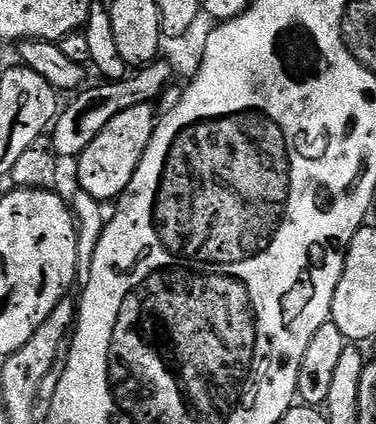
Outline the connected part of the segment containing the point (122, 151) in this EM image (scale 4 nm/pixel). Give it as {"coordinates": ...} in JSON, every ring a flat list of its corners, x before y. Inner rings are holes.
{"coordinates":[[149,103,133,105,133,109,117,113,117,117,113,117,113,121,109,121,109,125,105,125,97,137,93,137,91,144,77,157,79,190,100,201,118,200,129,181,133,181,133,173,137,173,141,157,145,157,145,149,149,149,157,122,155,109]]}

